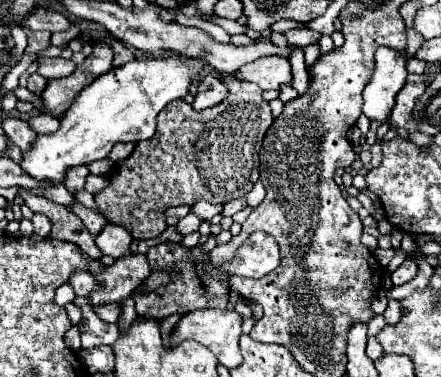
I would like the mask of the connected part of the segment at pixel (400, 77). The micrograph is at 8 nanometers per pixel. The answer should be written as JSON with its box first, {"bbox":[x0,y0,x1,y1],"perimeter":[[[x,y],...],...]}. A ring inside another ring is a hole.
{"bbox":[363,49,407,123],"perimeter":[[[377,49],[375,73],[363,91],[363,115],[369,121],[389,123],[395,107],[395,97],[407,81],[405,53],[393,53],[393,49]]]}

